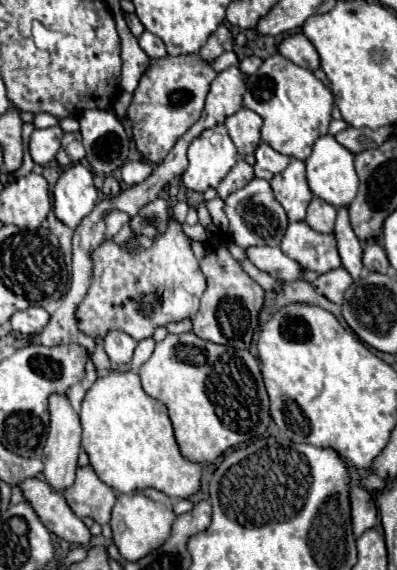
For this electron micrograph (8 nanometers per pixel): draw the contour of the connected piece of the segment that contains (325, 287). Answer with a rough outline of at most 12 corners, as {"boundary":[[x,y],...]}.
{"boundary":[[344,268],[318,276],[312,286],[334,304],[342,304],[352,284]]}

